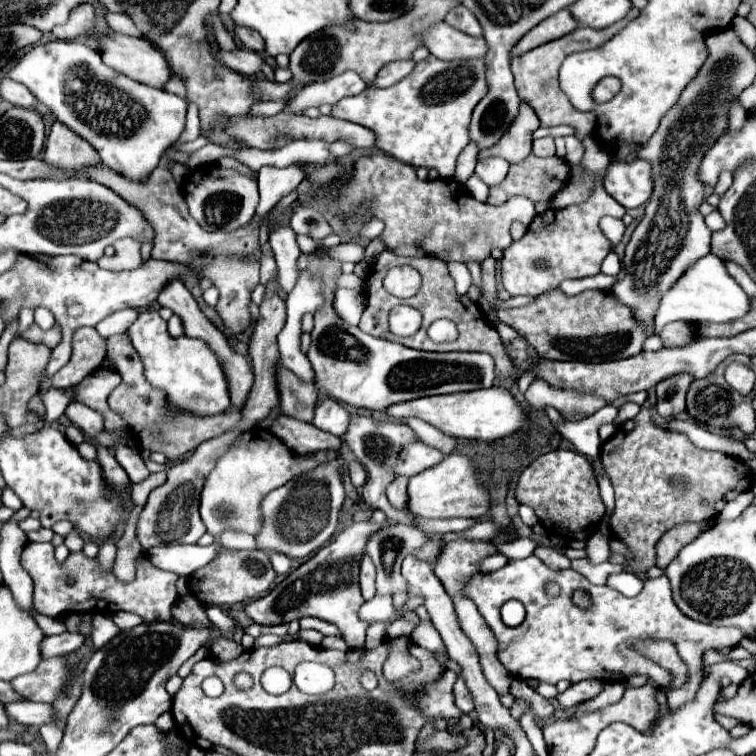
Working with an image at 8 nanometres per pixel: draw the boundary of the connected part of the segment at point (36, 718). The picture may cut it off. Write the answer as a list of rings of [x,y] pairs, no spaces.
[[[34,701],[8,703],[6,713],[10,719],[18,719],[18,723],[28,723],[34,727],[54,721],[54,709],[50,703],[34,703]]]

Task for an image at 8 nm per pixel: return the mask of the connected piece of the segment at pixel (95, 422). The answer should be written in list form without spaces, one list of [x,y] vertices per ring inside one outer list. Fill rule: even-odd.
[[[80,403],[68,405],[66,417],[68,417],[76,427],[80,427],[80,429],[84,431],[84,435],[90,437],[90,439],[94,439],[94,437],[102,431],[102,427],[104,427],[102,415],[98,415],[98,411],[88,409],[86,405],[80,405]]]

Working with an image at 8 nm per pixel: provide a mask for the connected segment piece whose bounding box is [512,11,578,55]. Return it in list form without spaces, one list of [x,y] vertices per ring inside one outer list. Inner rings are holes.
[[[558,11],[558,15],[552,15],[550,19],[544,19],[538,27],[534,27],[534,31],[526,33],[520,41],[518,47],[514,47],[512,55],[522,55],[534,47],[540,47],[548,41],[554,41],[558,37],[568,35],[570,31],[574,31],[578,27],[576,19],[572,17],[570,11]]]

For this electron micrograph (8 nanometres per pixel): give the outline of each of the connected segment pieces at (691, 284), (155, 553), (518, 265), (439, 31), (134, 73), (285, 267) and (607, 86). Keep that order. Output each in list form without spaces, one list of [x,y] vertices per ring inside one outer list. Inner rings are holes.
[[[708,253],[698,259],[698,263],[694,263],[694,267],[690,267],[690,271],[686,271],[686,275],[682,275],[682,279],[670,291],[666,291],[666,295],[662,295],[662,303],[654,319],[654,329],[660,333],[666,323],[678,319],[688,323],[728,323],[744,317],[748,311],[750,299],[744,289],[730,277],[724,261],[714,253]]]
[[[160,545],[148,551],[148,559],[154,567],[162,571],[172,571],[176,575],[188,577],[196,569],[204,567],[218,553],[218,545],[200,547],[200,545]]]
[[[596,185],[588,201],[570,205],[566,209],[536,215],[526,235],[520,241],[514,241],[508,249],[504,249],[502,259],[504,289],[510,293],[510,297],[516,295],[536,297],[540,293],[556,289],[564,279],[582,279],[600,273],[600,263],[612,251],[612,245],[598,223],[604,215],[622,217],[624,213],[626,209],[606,193],[604,185]],[[536,259],[544,259],[548,263],[548,269],[534,267]]]
[[[436,23],[428,31],[424,31],[422,37],[430,53],[444,61],[474,59],[488,53],[488,43],[484,41],[484,37],[470,37],[462,31],[456,31],[448,23]]]
[[[116,31],[98,35],[96,39],[104,63],[128,75],[130,79],[156,89],[164,89],[164,85],[172,77],[166,57],[150,41],[128,37]]]
[[[280,225],[270,231],[270,245],[278,263],[278,283],[286,293],[290,293],[300,277],[300,247],[296,243],[296,233],[288,225]]]
[[[598,83],[594,89],[594,101],[610,101],[620,91],[620,83]]]

